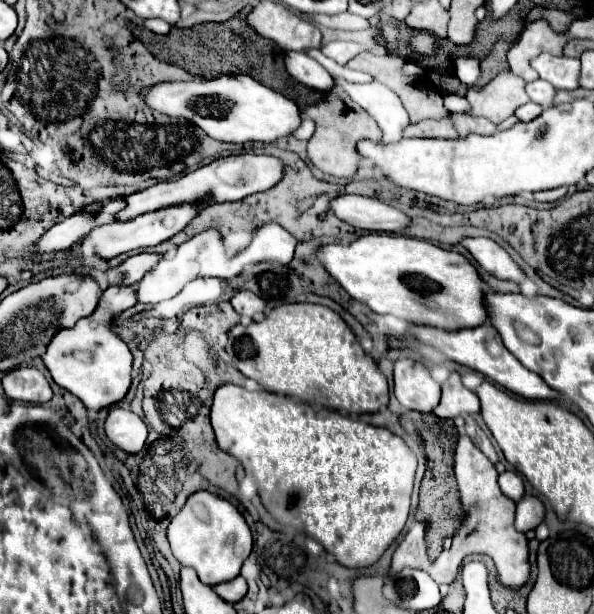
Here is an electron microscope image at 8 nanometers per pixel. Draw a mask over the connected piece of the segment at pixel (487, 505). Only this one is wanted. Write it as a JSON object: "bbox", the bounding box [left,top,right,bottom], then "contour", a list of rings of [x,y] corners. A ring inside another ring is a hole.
{"bbox":[429,436,529,588],"contour":[[[461,436],[455,448],[455,478],[459,486],[463,518],[459,530],[452,537],[452,546],[443,550],[437,560],[431,564],[429,574],[439,584],[451,584],[455,580],[463,560],[471,554],[487,554],[493,558],[499,578],[505,586],[517,588],[523,586],[529,578],[529,548],[525,534],[519,534],[513,528],[515,502],[509,500],[497,486],[497,470],[483,456],[481,450],[467,438]]]}

